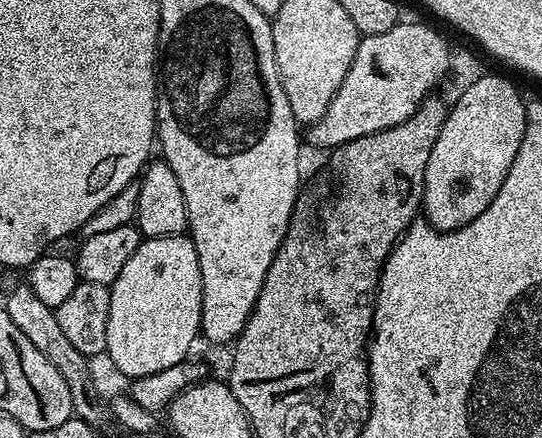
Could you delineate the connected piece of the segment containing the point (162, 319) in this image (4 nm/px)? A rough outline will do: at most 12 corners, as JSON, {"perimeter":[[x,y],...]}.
{"perimeter":[[143,238],[109,289],[105,354],[127,380],[190,355],[200,261]]}

